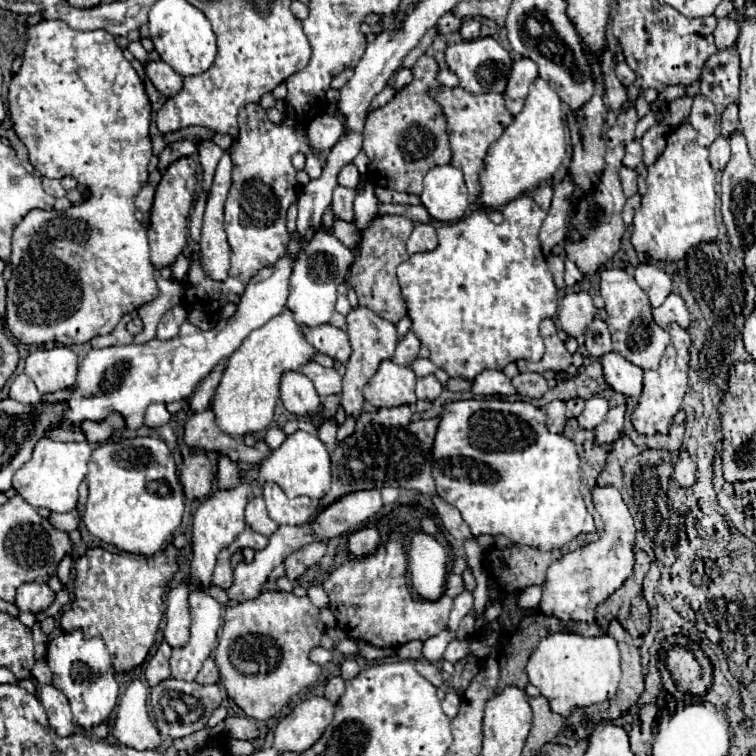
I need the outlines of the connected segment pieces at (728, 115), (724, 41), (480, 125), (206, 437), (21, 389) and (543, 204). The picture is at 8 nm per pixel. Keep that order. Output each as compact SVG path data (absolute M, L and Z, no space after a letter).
M730 104L724 114L722 114L722 136L728 140L728 136L732 136L732 132L738 130L738 106L736 104Z
M730 16L720 18L720 20L718 20L718 26L716 26L716 30L714 30L716 46L718 46L718 48L728 48L728 46L732 46L732 44L736 42L738 34L740 34L740 28L738 28L738 24L736 24Z
M446 88L432 90L432 96L440 106L444 108L444 116L448 120L448 134L450 134L450 148L452 148L452 166L460 168L464 172L464 180L468 186L468 194L472 198L478 198L480 188L480 170L484 166L484 160L490 152L490 146L502 136L504 128L512 122L512 116L508 114L504 106L502 94L496 92L484 92L484 94L470 94L464 88Z
M208 408L202 414L194 414L184 424L184 442L190 448L204 448L206 452L224 454L234 462L246 462L246 464L260 464L268 454L268 446L260 440L256 446L246 446L242 438L230 438L222 434L214 424L214 414Z
M18 374L14 378L14 382L10 384L10 396L22 404L36 404L42 398L36 384L26 374Z
M540 184L538 188L534 188L532 198L534 198L534 202L536 202L540 208L548 210L548 208L550 208L550 200L552 200L552 188L550 188L550 184Z

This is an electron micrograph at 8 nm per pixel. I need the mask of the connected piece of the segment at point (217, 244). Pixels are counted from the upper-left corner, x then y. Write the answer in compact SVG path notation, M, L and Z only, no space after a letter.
M228 152L218 162L214 182L208 194L208 204L204 212L204 226L202 226L202 238L200 238L200 254L204 270L214 280L224 280L228 276L230 266L230 246L226 242L224 232L224 202L230 190L230 174L232 174L232 162Z

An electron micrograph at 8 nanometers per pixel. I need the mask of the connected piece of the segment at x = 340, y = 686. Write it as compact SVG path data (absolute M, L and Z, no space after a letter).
M340 676L330 678L326 684L326 698L332 700L332 704L336 704L342 694L344 694L344 680Z

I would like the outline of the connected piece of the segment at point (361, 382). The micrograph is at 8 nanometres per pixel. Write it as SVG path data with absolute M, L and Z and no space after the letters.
M356 308L352 310L348 316L348 336L350 336L350 346L352 346L352 356L346 362L346 374L344 374L344 388L342 388L342 406L346 410L346 414L352 414L358 418L358 414L362 412L362 404L364 404L364 386L366 382L376 374L376 368L380 366L380 362L384 360L392 360L394 356L394 348L398 342L398 334L396 334L396 326L380 316L376 316L372 310L368 308Z

